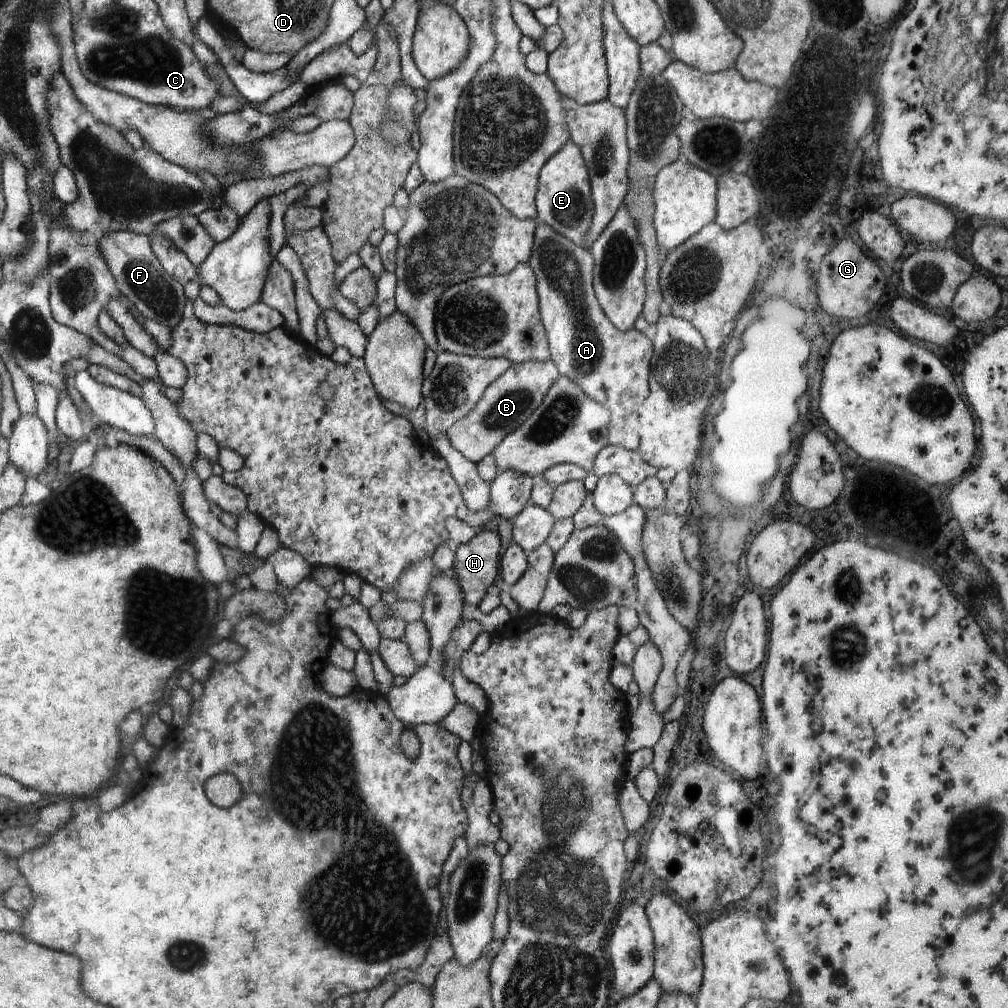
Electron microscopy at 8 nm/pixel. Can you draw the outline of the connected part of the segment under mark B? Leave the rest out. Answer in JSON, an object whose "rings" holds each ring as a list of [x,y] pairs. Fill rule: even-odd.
{"rings":[[[551,360],[511,363],[504,374],[488,385],[476,406],[463,419],[448,428],[446,436],[451,445],[470,462],[477,463],[482,460],[493,452],[508,433],[530,418],[558,375],[559,370]]]}

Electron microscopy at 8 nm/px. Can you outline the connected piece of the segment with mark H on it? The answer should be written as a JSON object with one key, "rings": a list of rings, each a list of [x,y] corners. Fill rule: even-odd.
{"rings":[[[484,531],[472,537],[467,543],[462,542],[454,548],[454,564],[452,574],[459,583],[461,595],[465,603],[478,607],[486,596],[488,587],[494,584],[498,574],[498,554],[500,554],[500,539],[497,532]]]}

